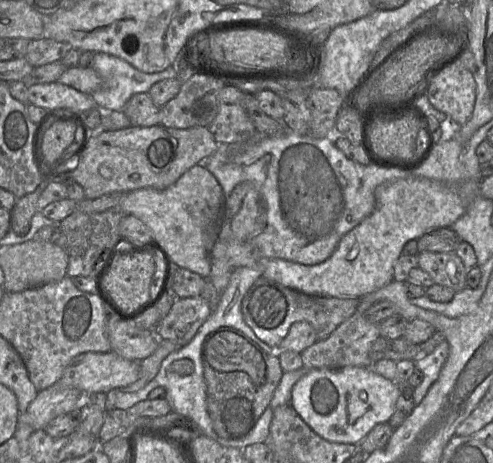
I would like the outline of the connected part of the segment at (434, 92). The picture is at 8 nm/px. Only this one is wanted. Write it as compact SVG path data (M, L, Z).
M457 61L432 79L426 96L435 109L450 118L451 126L461 127L472 116L476 94L472 72Z

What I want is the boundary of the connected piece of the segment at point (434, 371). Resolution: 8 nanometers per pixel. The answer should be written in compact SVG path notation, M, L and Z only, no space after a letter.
M444 339L431 353L414 361L415 368L418 368L424 376L422 382L414 387L413 397L415 405L418 405L424 399L432 384L437 380L448 354L449 344Z

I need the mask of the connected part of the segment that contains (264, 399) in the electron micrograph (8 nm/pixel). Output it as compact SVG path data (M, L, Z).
M218 328L205 337L203 374L207 392L207 410L216 434L226 440L247 437L269 407L284 371L276 354L267 353L245 334Z

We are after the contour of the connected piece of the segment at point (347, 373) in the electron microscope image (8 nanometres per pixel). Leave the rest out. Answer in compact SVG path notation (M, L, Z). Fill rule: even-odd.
M369 367L312 369L293 387L290 405L320 437L340 444L360 443L378 424L388 423L399 396L397 383Z

